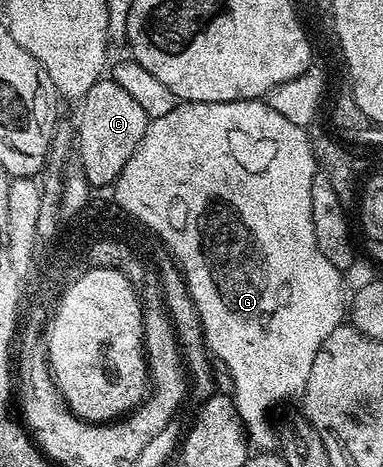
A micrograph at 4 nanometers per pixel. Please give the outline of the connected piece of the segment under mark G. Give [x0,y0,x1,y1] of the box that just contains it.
[125,99,347,450]

